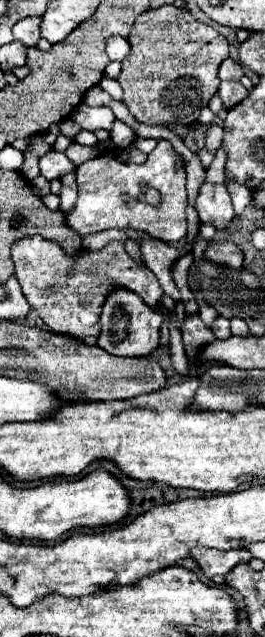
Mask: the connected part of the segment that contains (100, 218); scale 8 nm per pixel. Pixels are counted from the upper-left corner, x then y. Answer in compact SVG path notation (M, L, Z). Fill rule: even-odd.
M160 139L144 165L122 163L114 153L106 153L106 157L96 157L78 165L78 199L74 207L64 213L66 225L80 237L106 229L136 229L164 243L180 241L186 237L186 173L184 169L174 169L176 159L180 159L180 155L174 147ZM144 185L152 185L160 191L162 203L158 207L150 207L140 199ZM120 195L128 195L130 203L120 203Z

